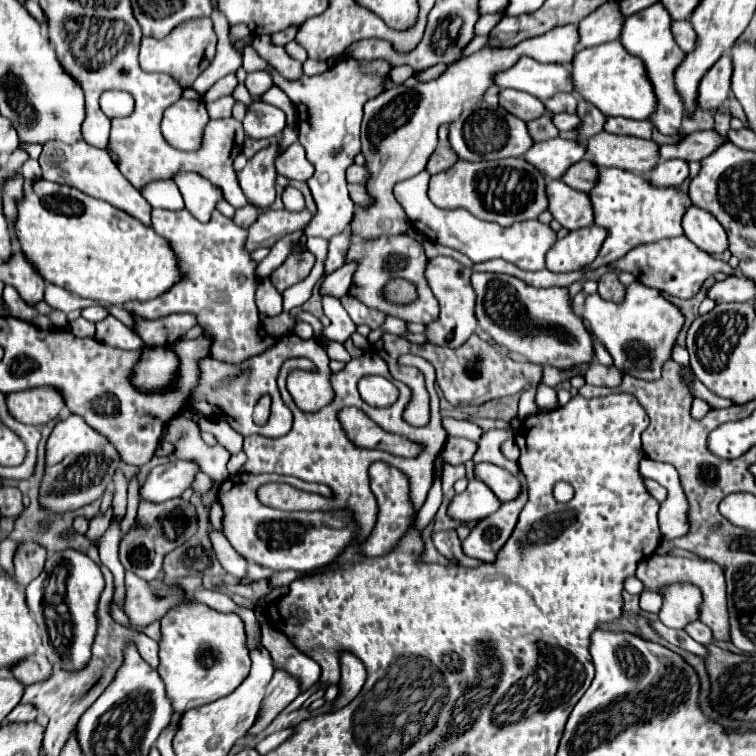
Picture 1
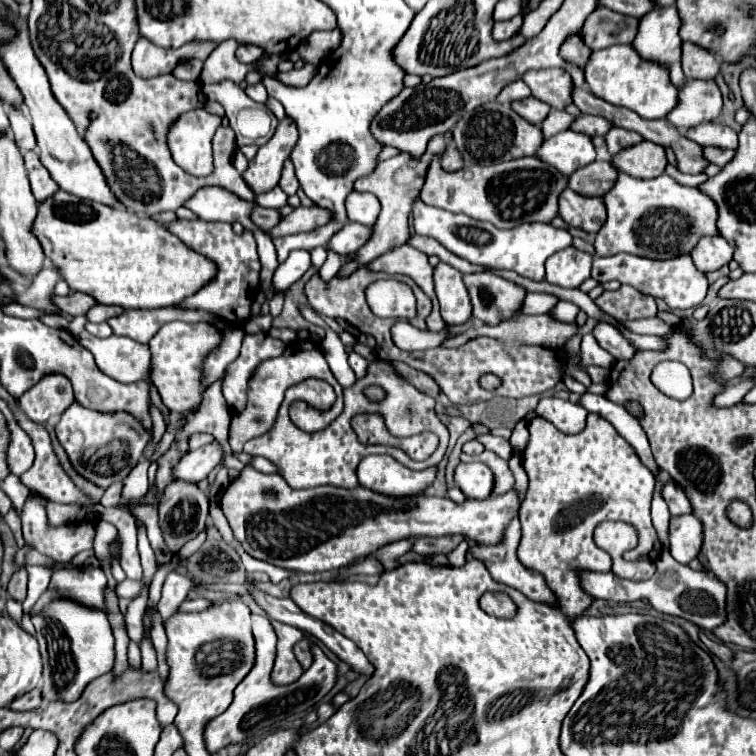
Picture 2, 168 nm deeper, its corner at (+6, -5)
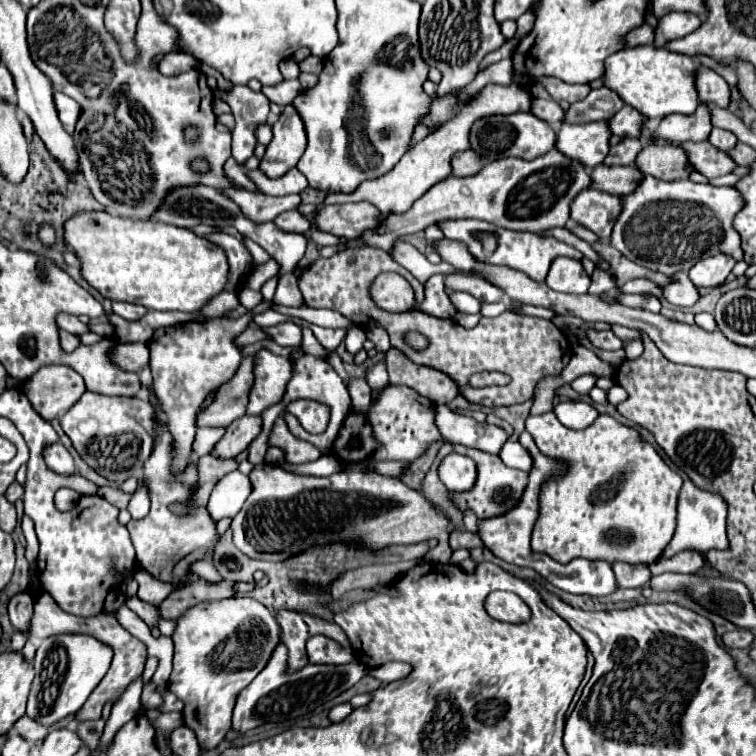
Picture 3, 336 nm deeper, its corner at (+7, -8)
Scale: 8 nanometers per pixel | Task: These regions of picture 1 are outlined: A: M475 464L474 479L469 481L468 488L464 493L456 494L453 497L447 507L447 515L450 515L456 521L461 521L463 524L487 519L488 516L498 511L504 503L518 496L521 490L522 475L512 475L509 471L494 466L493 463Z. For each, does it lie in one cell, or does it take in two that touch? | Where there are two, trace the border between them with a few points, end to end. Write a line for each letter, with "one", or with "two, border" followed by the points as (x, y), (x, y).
A: two, border (474, 478), (478, 478), (502, 504)

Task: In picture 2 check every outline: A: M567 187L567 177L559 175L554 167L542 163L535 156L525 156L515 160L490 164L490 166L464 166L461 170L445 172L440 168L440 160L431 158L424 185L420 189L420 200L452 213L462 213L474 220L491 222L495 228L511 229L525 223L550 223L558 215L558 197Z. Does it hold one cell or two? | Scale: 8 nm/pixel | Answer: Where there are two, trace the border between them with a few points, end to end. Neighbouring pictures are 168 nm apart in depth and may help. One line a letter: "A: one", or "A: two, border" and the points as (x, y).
A: one

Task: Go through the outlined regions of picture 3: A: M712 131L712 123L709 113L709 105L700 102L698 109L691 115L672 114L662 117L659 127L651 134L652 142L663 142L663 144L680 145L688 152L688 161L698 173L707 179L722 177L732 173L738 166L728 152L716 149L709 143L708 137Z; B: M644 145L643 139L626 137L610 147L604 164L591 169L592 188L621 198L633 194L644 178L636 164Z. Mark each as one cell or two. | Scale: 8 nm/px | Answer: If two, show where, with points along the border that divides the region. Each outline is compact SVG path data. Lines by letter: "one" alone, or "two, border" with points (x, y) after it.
A: two, border (707, 140), (685, 141), (679, 144)
B: two, border (603, 164), (607, 166), (635, 164)

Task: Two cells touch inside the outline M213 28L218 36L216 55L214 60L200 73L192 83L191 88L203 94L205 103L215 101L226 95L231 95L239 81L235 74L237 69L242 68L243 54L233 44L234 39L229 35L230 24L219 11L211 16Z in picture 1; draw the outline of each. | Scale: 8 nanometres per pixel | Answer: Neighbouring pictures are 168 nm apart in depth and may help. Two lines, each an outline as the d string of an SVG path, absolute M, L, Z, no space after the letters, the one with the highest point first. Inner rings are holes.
M219 11L213 12L211 16L213 28L218 36L218 44L216 47L216 55L214 60L200 73L192 83L191 88L200 94L205 94L216 81L223 79L230 73L236 73L237 69L242 68L243 54L233 44L234 39L229 35L230 24L225 20L223 14Z
M230 73L226 75L223 79L216 81L208 91L203 96L203 101L205 103L215 101L215 99L220 99L226 95L231 95L236 89L239 81L237 75Z

